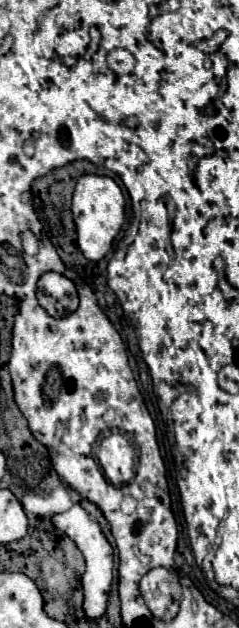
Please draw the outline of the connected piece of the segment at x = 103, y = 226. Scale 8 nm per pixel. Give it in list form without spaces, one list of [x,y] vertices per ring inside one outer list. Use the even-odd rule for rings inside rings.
[[[82,176],[76,184],[74,198],[72,198],[72,214],[78,232],[78,246],[82,254],[92,260],[100,262],[108,250],[112,248],[114,238],[120,232],[125,221],[125,200],[120,186],[108,176]]]

